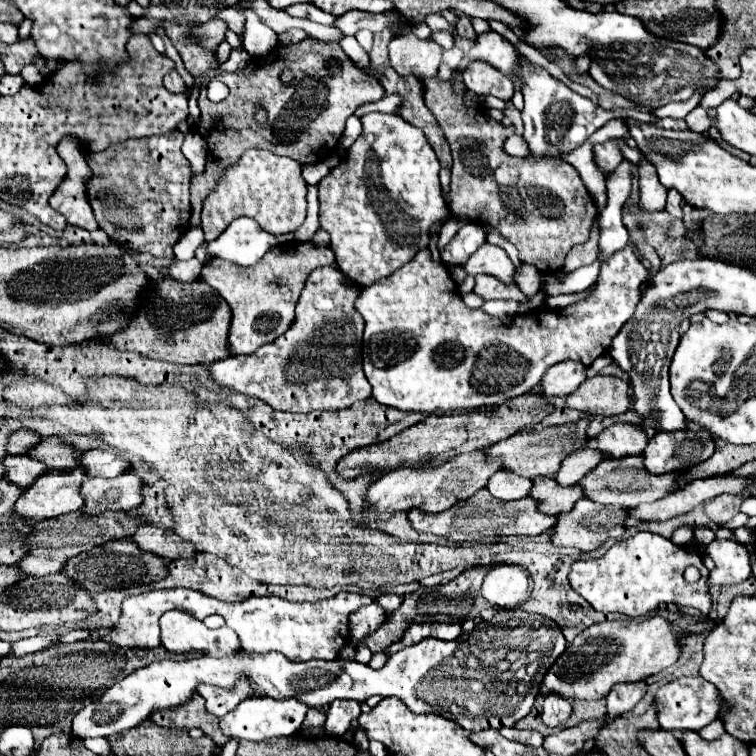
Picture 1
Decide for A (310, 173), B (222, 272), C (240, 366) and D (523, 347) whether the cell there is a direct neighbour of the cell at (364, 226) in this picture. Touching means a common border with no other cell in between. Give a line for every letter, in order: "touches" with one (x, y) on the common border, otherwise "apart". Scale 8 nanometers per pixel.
A: touches (324, 178)
B: touches (334, 255)
C: touches (341, 272)
D: touches (396, 268)

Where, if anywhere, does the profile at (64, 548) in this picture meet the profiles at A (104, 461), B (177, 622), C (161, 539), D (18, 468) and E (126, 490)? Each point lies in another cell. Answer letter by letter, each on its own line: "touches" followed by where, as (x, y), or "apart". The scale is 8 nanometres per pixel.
A: apart
B: apart
C: touches (135, 531)
D: apart
E: touches (103, 512)

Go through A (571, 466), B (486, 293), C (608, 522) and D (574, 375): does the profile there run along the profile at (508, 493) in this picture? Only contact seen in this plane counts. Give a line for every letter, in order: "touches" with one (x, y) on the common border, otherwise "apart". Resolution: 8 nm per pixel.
A: apart
B: apart
C: apart
D: apart

